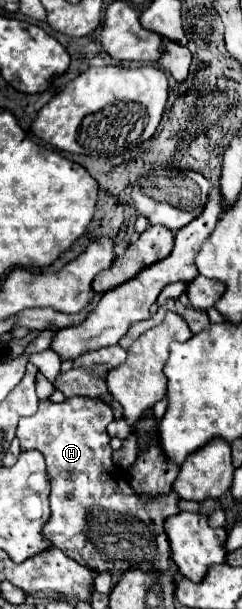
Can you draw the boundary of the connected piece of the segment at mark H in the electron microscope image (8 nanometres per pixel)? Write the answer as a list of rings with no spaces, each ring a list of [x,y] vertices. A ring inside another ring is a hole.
[[[66,398],[62,404],[52,404],[50,400],[44,400],[40,402],[38,406],[38,412],[30,417],[23,417],[18,423],[18,440],[20,441],[20,448],[22,451],[27,450],[40,450],[46,458],[46,470],[48,470],[48,478],[50,478],[50,484],[52,484],[52,492],[50,492],[50,508],[52,508],[52,516],[48,520],[48,524],[44,526],[44,536],[52,542],[54,548],[60,548],[68,558],[76,560],[78,564],[82,566],[88,566],[90,570],[98,570],[98,572],[112,572],[114,576],[120,576],[124,574],[124,570],[132,568],[134,564],[136,566],[142,566],[144,562],[144,570],[152,570],[152,568],[160,568],[164,570],[164,566],[168,566],[168,560],[170,560],[170,546],[166,544],[166,532],[164,532],[164,520],[172,514],[178,514],[178,502],[180,502],[180,496],[172,490],[168,494],[158,494],[158,496],[150,496],[150,498],[140,498],[140,494],[136,494],[132,490],[132,486],[128,484],[126,480],[126,474],[114,466],[112,462],[112,448],[110,448],[110,436],[106,432],[106,426],[114,420],[114,412],[112,412],[112,406],[108,402],[104,402],[102,398]]]

